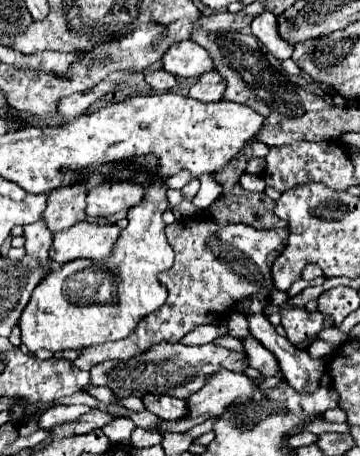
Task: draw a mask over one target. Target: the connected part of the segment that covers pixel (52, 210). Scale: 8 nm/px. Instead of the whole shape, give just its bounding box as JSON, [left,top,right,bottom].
[43,183,87,233]

